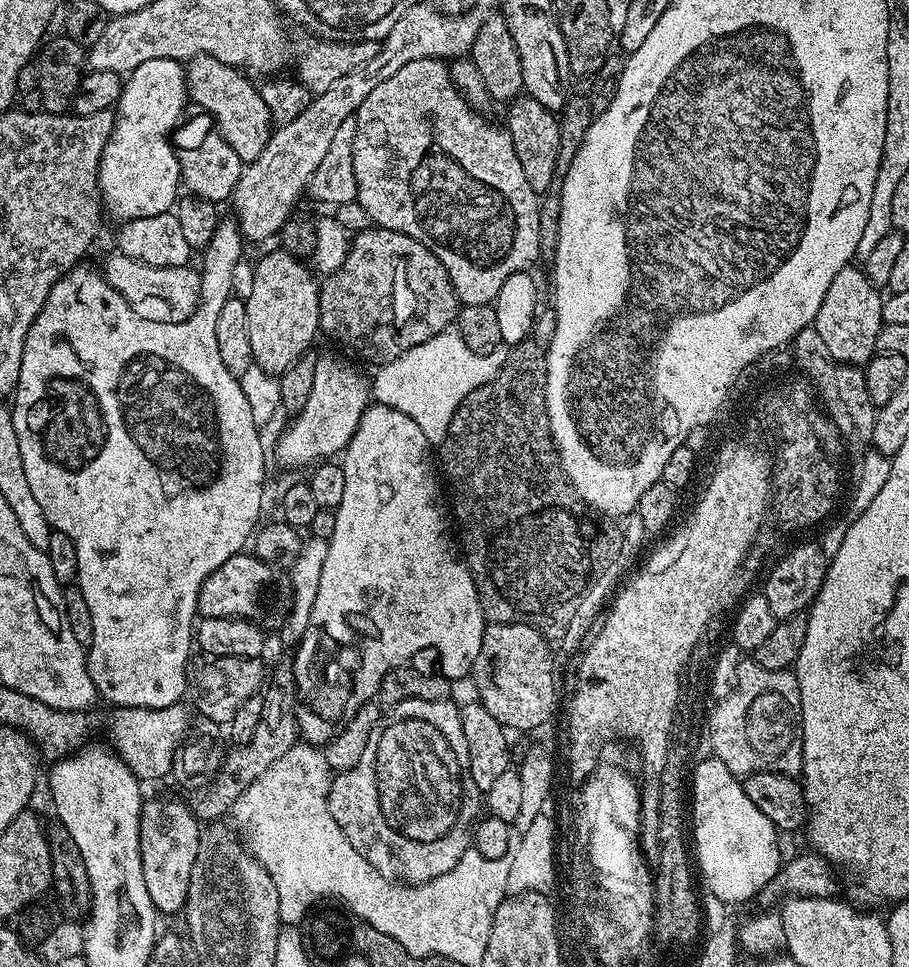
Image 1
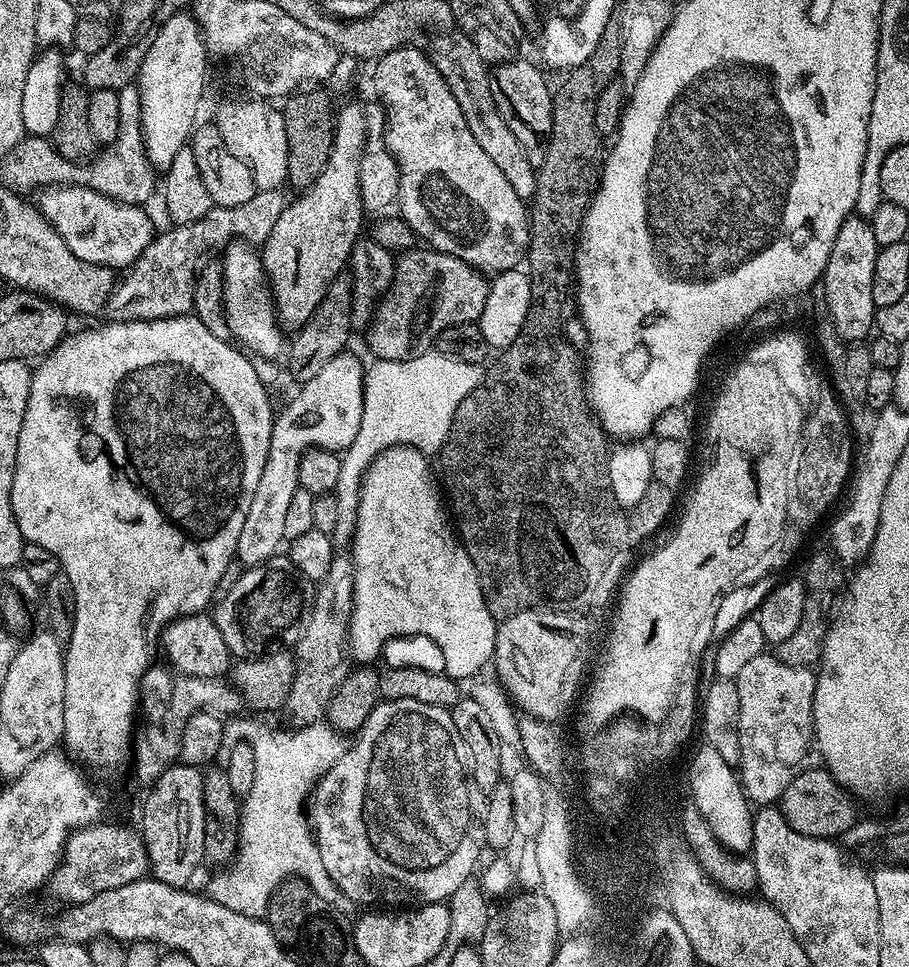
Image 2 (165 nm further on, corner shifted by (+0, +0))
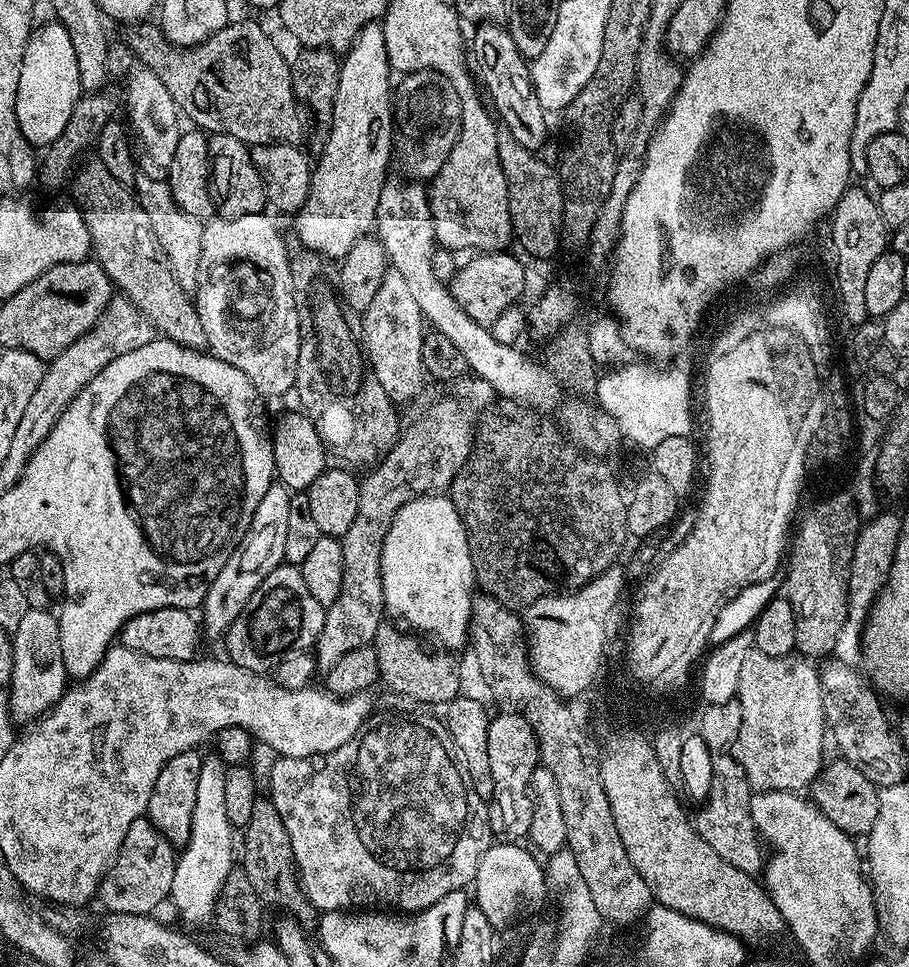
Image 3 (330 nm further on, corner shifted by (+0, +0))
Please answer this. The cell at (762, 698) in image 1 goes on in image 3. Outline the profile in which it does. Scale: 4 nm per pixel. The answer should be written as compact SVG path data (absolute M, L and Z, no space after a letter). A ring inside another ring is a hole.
M753 650L750 654L746 654L746 659L742 665L742 678L738 678L738 699L742 706L742 730L738 734L738 742L736 743L736 757L742 766L742 770L746 770L746 778L748 784L756 792L799 792L803 793L805 789L811 785L812 781L821 772L826 764L824 758L824 740L826 744L826 725L824 723L824 711L822 710L822 688L820 686L820 676L815 667L811 668L807 659L801 658L799 655L779 656L778 658L770 658L770 654L762 654Z

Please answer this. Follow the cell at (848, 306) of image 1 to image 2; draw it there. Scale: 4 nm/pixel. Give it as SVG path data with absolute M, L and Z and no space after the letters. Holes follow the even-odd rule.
M853 214L842 222L838 238L834 238L832 253L824 267L822 287L832 325L843 340L864 342L873 335L877 310L873 293L877 251L874 230L865 217Z

